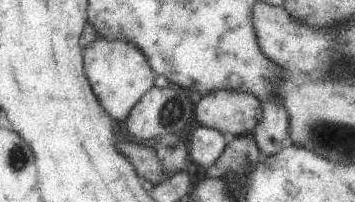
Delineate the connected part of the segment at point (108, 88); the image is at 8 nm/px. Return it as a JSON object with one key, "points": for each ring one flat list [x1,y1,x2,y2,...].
{"points":[[97,36,88,46,82,50,82,61,84,66,84,76,90,84,92,93,100,106,108,112,112,121,124,121,134,104,147,92,154,84,154,72,148,67,148,62,140,48,136,44,120,42,120,40,110,40,104,36]]}

